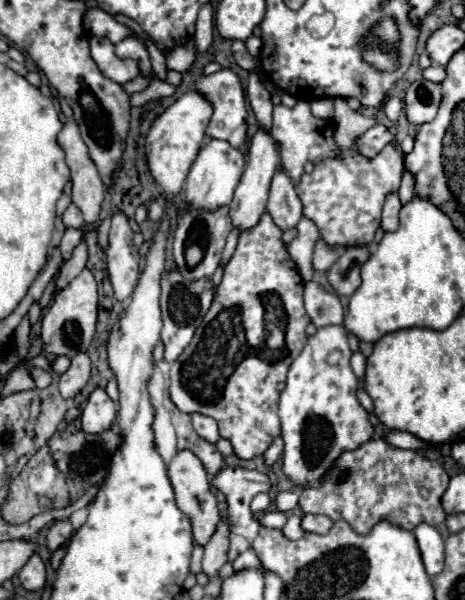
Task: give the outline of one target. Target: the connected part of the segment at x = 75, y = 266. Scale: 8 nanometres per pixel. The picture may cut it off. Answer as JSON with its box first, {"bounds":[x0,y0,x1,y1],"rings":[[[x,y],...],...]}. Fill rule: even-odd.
{"bounds":[54,241,88,293],"rings":[[[82,241],[82,243],[74,249],[74,255],[62,265],[60,275],[58,275],[58,279],[56,279],[56,289],[54,289],[54,293],[60,293],[64,287],[68,287],[68,283],[70,283],[72,279],[78,277],[78,273],[86,267],[86,259],[88,259],[88,251],[86,251],[86,243]]]}

